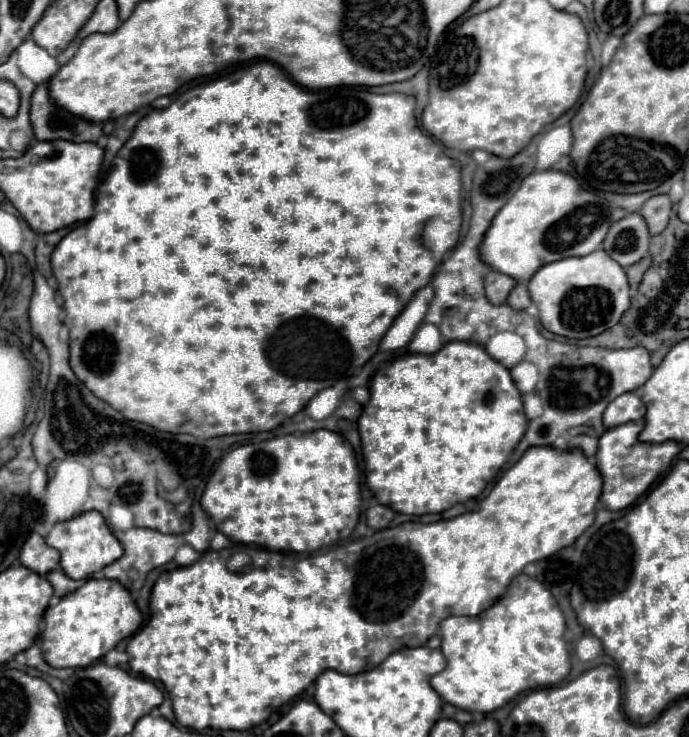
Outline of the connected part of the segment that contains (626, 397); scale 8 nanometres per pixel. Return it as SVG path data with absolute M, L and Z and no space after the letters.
M628 391L620 397L616 397L604 411L604 425L616 427L628 421L640 421L646 415L646 405L642 403L642 397L634 391Z

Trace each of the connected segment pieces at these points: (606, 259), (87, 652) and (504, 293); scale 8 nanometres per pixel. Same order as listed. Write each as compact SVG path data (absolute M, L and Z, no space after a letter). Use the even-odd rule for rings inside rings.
M602 249L586 257L566 257L542 265L532 275L528 291L540 311L540 323L544 329L568 339L586 339L604 333L614 327L630 307L630 285L626 273Z
M88 579L80 589L62 597L58 605L48 607L42 619L42 657L56 669L86 667L102 659L122 639L130 637L142 623L142 615L136 609L130 593L118 581L110 579Z
M488 271L488 275L484 277L484 287L486 287L486 297L492 303L504 303L510 291L516 287L516 281L504 273Z

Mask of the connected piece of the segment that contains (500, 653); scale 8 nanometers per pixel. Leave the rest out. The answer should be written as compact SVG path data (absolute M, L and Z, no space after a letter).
M520 573L512 579L506 593L480 615L474 617L448 615L440 623L442 653L448 665L444 671L434 675L430 683L446 703L458 709L480 713L496 711L522 691L558 685L562 679L566 679L566 675L570 673L570 655L564 641L564 629L566 621L552 593L536 579Z

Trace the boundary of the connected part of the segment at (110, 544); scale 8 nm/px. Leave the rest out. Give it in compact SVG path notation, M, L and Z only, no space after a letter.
M86 511L82 515L76 515L74 519L66 519L66 523L56 523L48 537L46 543L60 553L60 567L64 573L72 579L88 579L92 573L104 569L106 565L114 563L116 559L122 557L122 545L116 539L114 531L110 531L106 519L98 511Z

